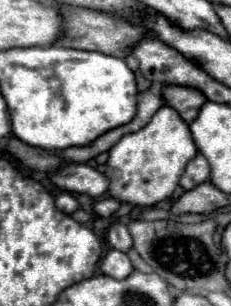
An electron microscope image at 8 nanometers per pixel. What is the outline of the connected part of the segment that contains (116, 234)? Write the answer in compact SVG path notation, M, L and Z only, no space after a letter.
M112 224L108 230L108 244L120 252L128 252L132 248L132 236L124 224Z

